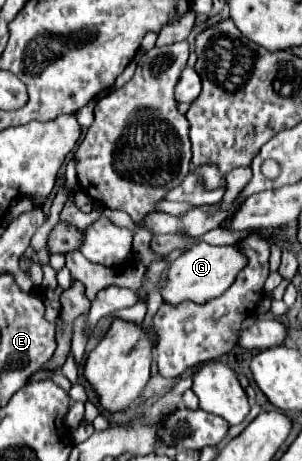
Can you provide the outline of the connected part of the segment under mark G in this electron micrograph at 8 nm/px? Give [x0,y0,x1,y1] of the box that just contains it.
[160,243,246,305]

